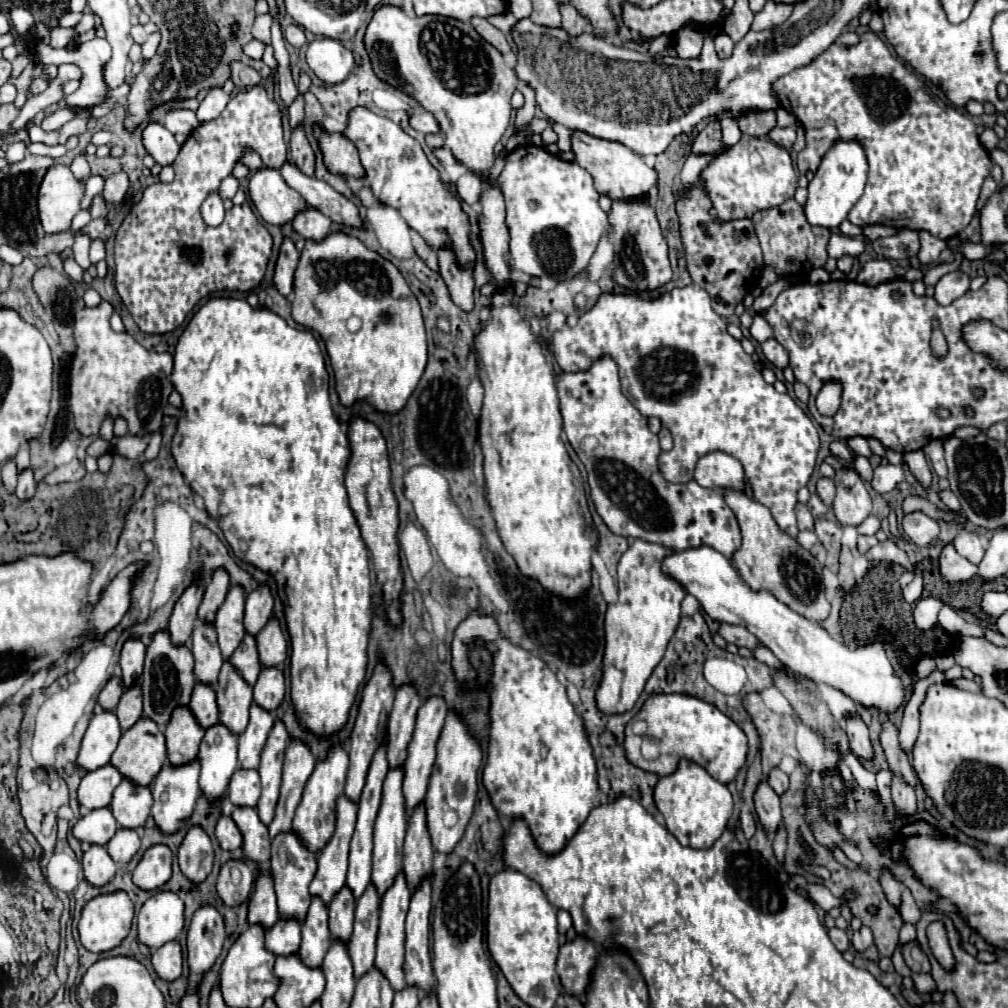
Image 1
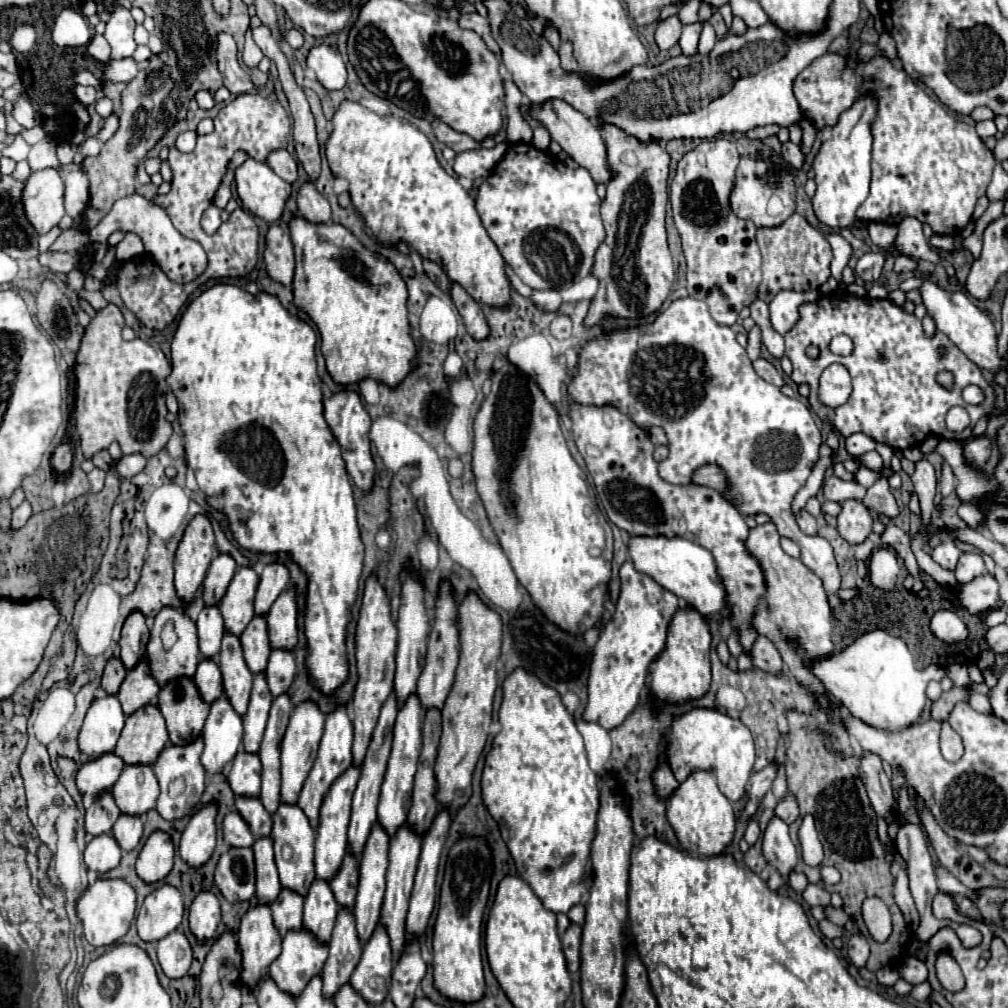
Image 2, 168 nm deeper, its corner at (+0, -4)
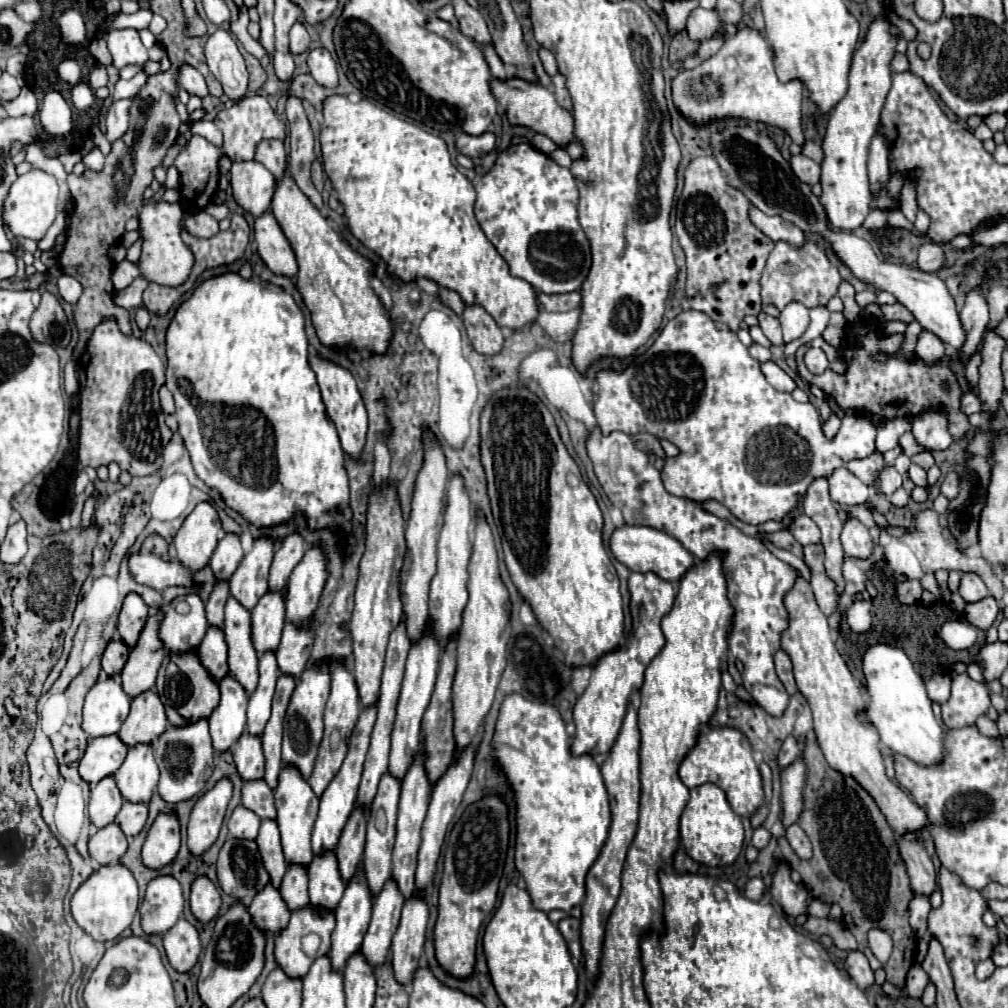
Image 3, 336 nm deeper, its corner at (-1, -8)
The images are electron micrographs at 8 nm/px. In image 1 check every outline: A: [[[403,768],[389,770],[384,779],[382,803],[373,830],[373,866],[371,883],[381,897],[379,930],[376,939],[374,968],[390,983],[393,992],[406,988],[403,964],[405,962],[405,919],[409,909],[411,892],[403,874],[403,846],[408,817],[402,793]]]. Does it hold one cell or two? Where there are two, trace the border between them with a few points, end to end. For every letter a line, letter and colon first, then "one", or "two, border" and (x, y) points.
A: two, border (402, 873), (395, 878), (394, 882), (380, 896)

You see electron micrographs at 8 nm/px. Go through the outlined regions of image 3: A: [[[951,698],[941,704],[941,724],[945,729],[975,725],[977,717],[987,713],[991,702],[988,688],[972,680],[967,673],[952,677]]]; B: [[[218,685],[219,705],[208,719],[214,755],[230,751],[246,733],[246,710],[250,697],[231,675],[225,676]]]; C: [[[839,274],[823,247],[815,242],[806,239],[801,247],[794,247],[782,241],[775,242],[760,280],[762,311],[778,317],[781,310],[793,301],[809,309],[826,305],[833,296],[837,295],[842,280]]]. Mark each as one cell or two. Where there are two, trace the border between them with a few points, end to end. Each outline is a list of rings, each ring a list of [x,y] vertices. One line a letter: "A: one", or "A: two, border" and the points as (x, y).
A: one
B: one
C: one

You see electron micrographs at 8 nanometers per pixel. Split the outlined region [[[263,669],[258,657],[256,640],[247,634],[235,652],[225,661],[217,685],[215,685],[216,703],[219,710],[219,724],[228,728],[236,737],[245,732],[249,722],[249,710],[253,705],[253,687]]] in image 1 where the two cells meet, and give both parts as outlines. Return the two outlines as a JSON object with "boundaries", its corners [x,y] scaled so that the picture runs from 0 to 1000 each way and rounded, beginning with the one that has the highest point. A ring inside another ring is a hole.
{"boundaries":[[[[244,628],[242,634],[225,657],[236,666],[236,669],[248,682],[252,682],[261,664],[256,652],[253,632]]],[[[223,656],[215,680],[214,697],[217,718],[226,722],[234,731],[243,726],[247,716],[247,704],[251,699],[251,682],[240,674],[236,666]]]]}

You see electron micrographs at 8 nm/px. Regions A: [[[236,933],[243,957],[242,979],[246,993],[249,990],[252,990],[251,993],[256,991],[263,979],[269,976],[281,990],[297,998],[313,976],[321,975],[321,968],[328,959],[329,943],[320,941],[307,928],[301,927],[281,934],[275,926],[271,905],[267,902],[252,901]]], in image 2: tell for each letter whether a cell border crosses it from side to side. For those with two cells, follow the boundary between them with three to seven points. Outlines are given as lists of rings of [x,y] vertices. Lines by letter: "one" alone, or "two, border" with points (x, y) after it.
A: two, border (283, 935), (280, 951), (267, 968), (268, 975)

